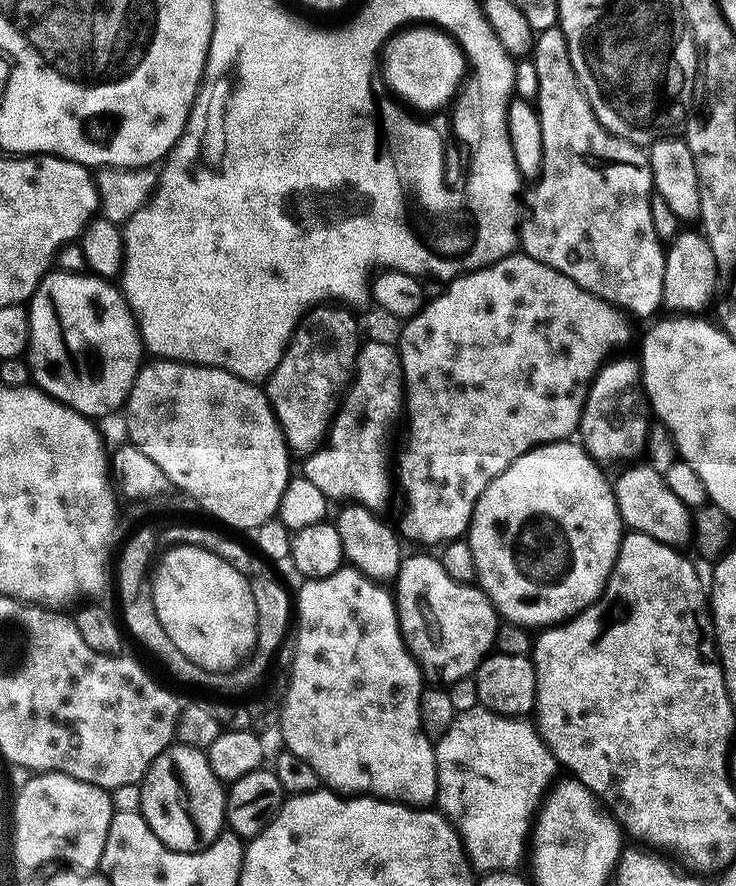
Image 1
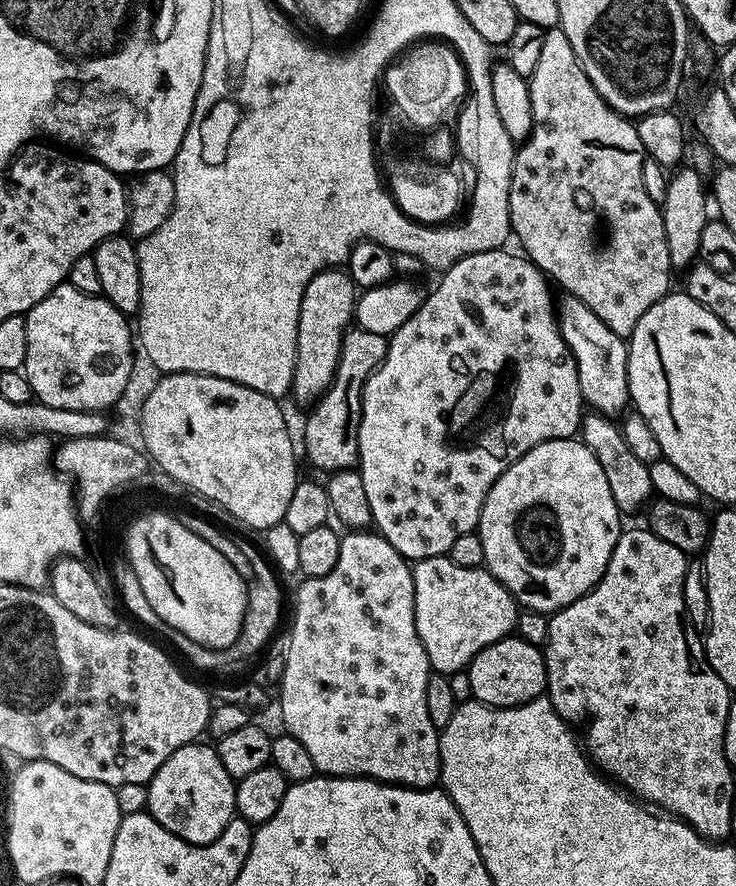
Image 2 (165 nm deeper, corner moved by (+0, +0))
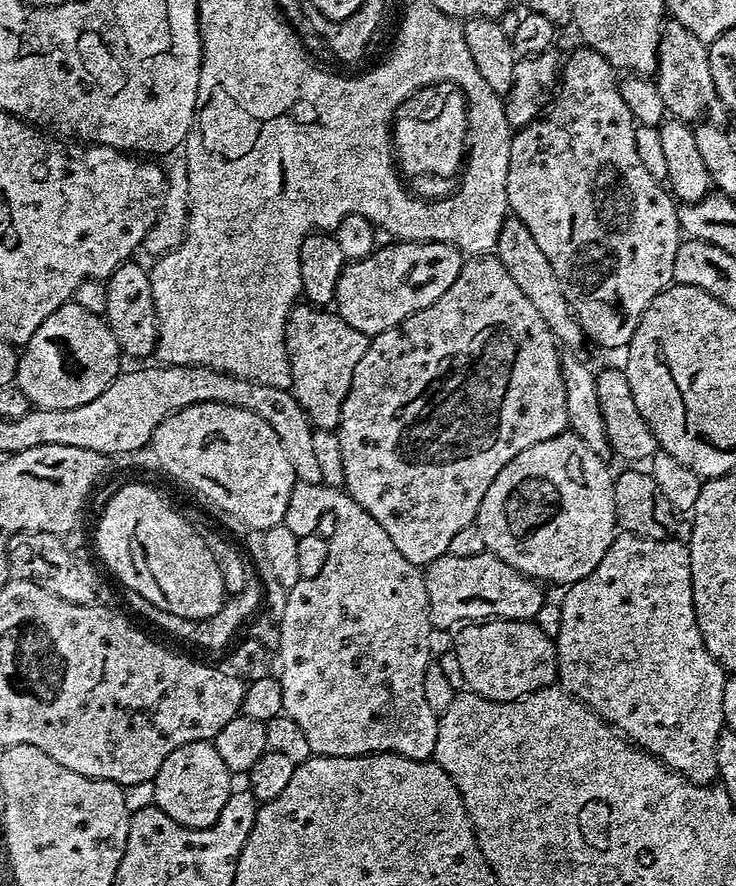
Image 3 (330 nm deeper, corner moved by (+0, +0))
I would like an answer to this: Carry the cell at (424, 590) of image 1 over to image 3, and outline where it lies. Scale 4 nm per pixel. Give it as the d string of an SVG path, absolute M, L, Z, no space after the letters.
M485 550L474 558L439 556L424 572L424 585L428 595L428 619L437 629L463 626L486 620L535 621L538 610L546 602L539 583L522 575L514 566L502 562Z

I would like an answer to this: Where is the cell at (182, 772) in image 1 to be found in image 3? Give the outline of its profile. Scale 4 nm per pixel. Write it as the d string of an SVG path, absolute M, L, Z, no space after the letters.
M199 740L186 746L178 746L158 770L154 786L155 807L161 808L166 815L174 818L187 828L208 828L216 824L222 814L222 806L234 791L233 773L228 771L226 762L218 755L215 743Z

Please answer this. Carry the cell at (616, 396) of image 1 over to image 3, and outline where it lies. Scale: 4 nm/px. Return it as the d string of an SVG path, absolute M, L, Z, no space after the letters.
M515 218L505 220L498 234L495 255L500 257L502 266L506 266L510 278L514 278L514 283L522 289L522 294L526 294L526 298L530 298L530 303L537 308L538 314L542 314L542 322L550 326L553 336L561 345L576 346L572 344L585 343L584 331L576 321L576 313L572 311L564 297L564 291L558 282L558 274L554 274L546 254L542 254L538 242L534 242L530 230L526 230L521 220Z

